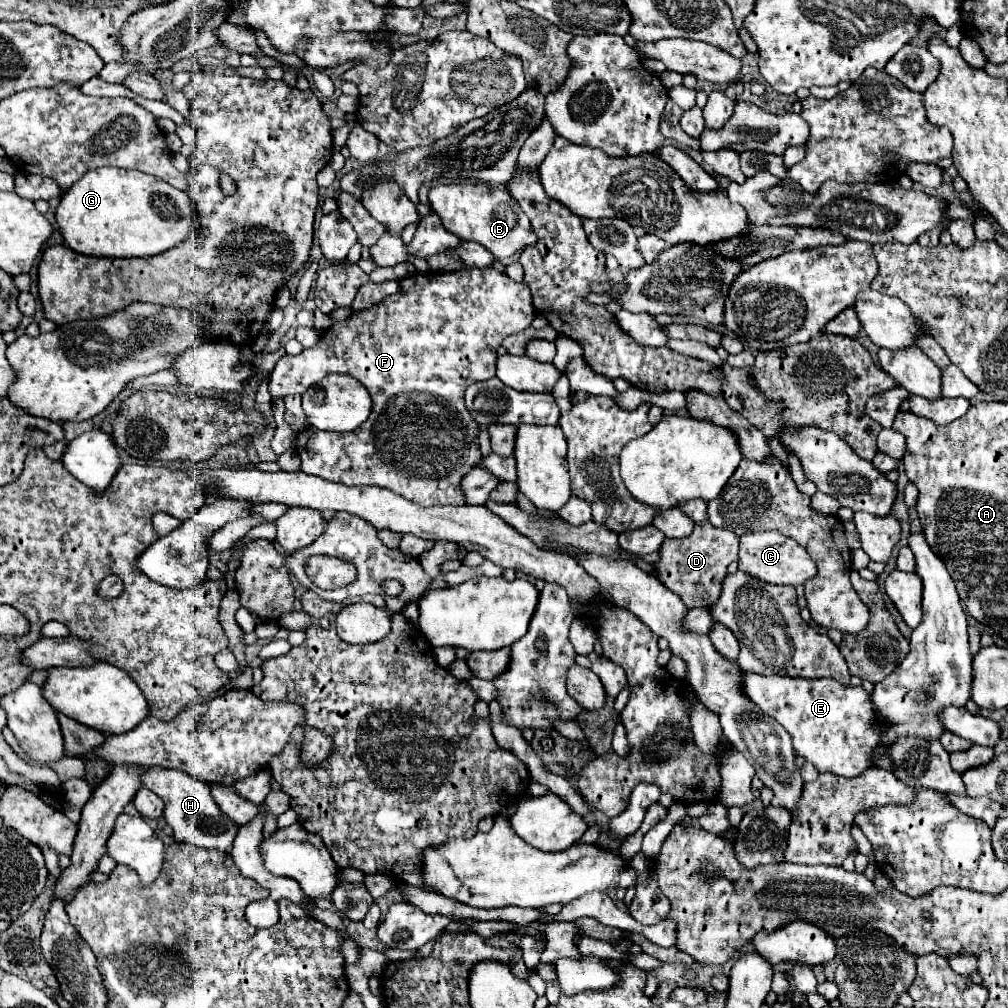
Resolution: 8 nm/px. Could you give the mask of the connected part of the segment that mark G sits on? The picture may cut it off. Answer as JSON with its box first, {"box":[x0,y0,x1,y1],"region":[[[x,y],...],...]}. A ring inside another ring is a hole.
{"box":[55,168,199,258],"region":[[[95,168],[87,172],[81,180],[77,180],[71,186],[69,192],[61,196],[55,220],[65,238],[65,244],[71,250],[85,256],[105,256],[105,258],[147,258],[161,254],[177,246],[185,238],[189,238],[193,230],[199,226],[195,220],[195,208],[183,190],[151,174],[121,168]]]}

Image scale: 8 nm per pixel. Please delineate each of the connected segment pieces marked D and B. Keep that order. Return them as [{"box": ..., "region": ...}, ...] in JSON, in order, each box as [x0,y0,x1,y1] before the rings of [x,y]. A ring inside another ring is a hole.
[{"box":[653,522,739,608],"region":[[[709,522],[695,524],[695,530],[687,538],[665,538],[659,548],[659,562],[653,564],[655,576],[675,592],[687,608],[713,606],[721,592],[721,582],[727,576],[727,566],[737,558],[739,536],[725,528],[715,528]]]},{"box":[429,184,537,260],"region":[[[487,184],[435,186],[429,190],[429,202],[449,232],[459,236],[461,240],[473,240],[483,244],[495,256],[495,260],[509,258],[521,252],[525,246],[537,242],[529,218],[523,214],[523,210],[511,198],[511,194],[507,194],[505,188],[501,186]]]}]

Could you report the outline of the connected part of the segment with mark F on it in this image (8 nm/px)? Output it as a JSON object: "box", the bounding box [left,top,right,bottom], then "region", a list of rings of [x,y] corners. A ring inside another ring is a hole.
{"box":[268,268,535,506],"region":[[[463,268],[463,270],[453,270],[453,272],[427,272],[427,274],[411,274],[407,278],[403,278],[399,282],[399,292],[393,296],[387,296],[387,300],[381,300],[379,304],[361,310],[361,312],[353,312],[347,320],[343,322],[333,322],[317,340],[315,346],[305,348],[301,354],[297,356],[283,356],[279,358],[271,380],[268,381],[268,390],[272,397],[285,397],[291,394],[302,395],[305,389],[313,384],[317,384],[321,378],[325,378],[327,374],[349,374],[355,380],[359,380],[371,400],[373,400],[373,412],[371,416],[365,420],[365,424],[361,424],[355,432],[345,432],[345,434],[337,434],[337,432],[323,432],[317,428],[305,428],[299,436],[297,436],[297,454],[301,458],[301,470],[307,474],[315,474],[323,480],[331,480],[337,484],[347,484],[347,486],[359,486],[359,484],[367,484],[367,486],[383,486],[399,496],[403,496],[405,500],[411,500],[415,504],[421,506],[463,506],[465,498],[461,492],[461,478],[479,464],[481,460],[481,450],[479,450],[479,424],[473,420],[473,416],[467,412],[465,408],[465,400],[463,400],[463,392],[467,390],[469,384],[477,382],[477,380],[487,380],[495,376],[495,360],[497,360],[497,348],[503,342],[503,338],[507,338],[513,332],[521,332],[523,328],[531,326],[531,320],[535,318],[535,310],[531,304],[531,292],[527,288],[527,284],[523,282],[513,282],[509,276],[505,276],[503,272],[497,272],[495,268]]]}

